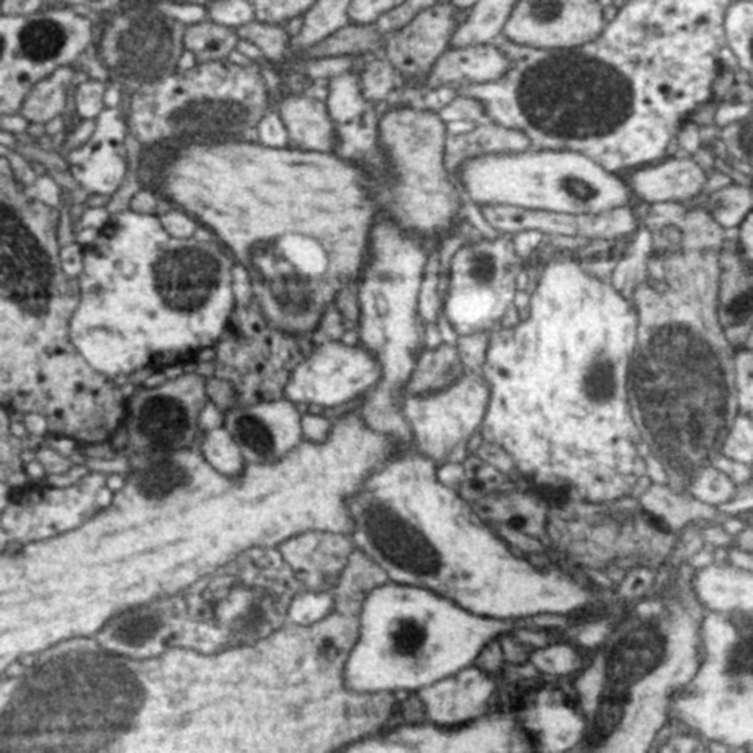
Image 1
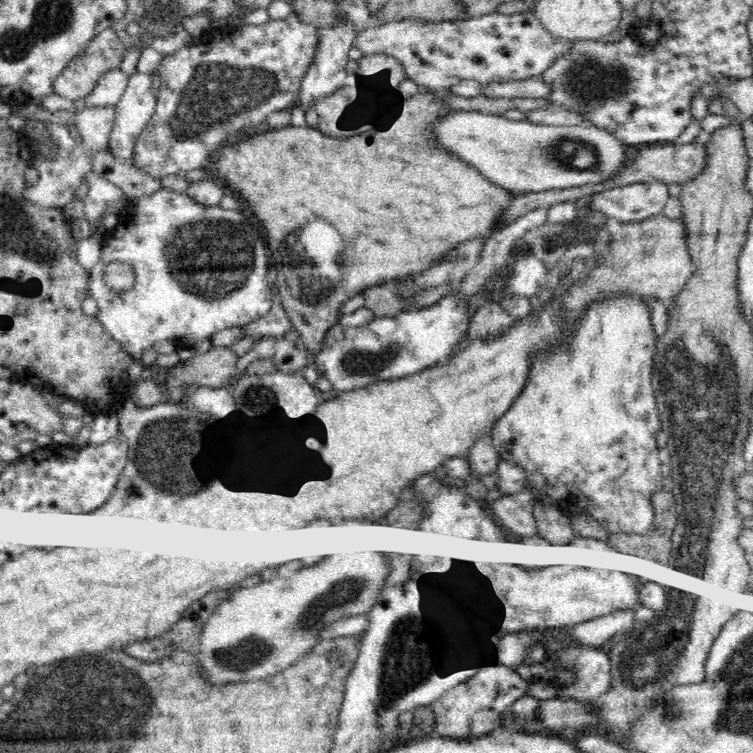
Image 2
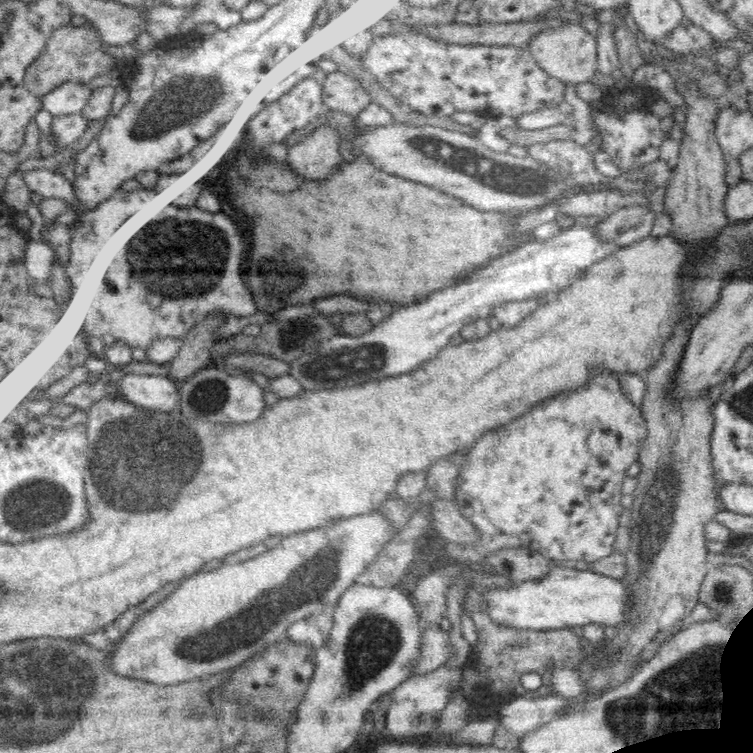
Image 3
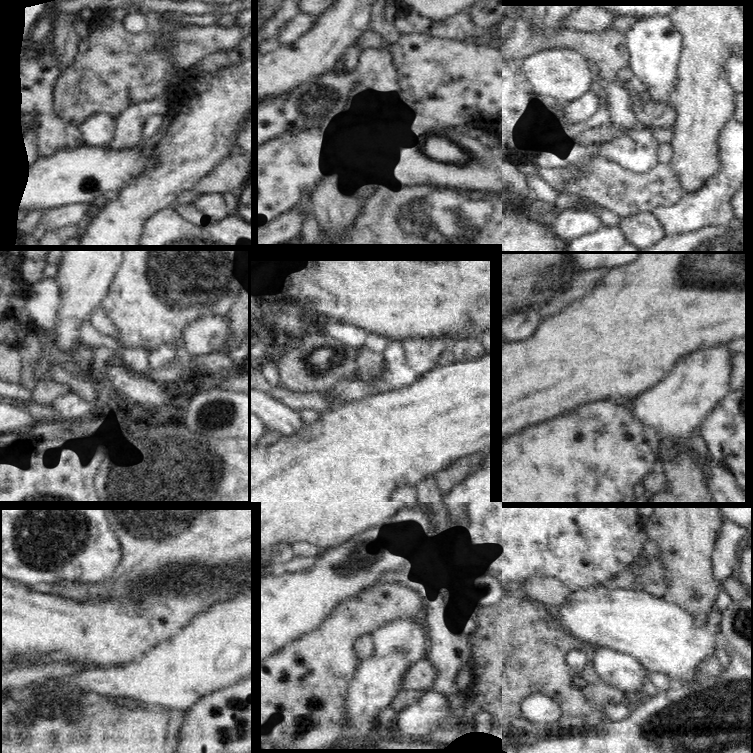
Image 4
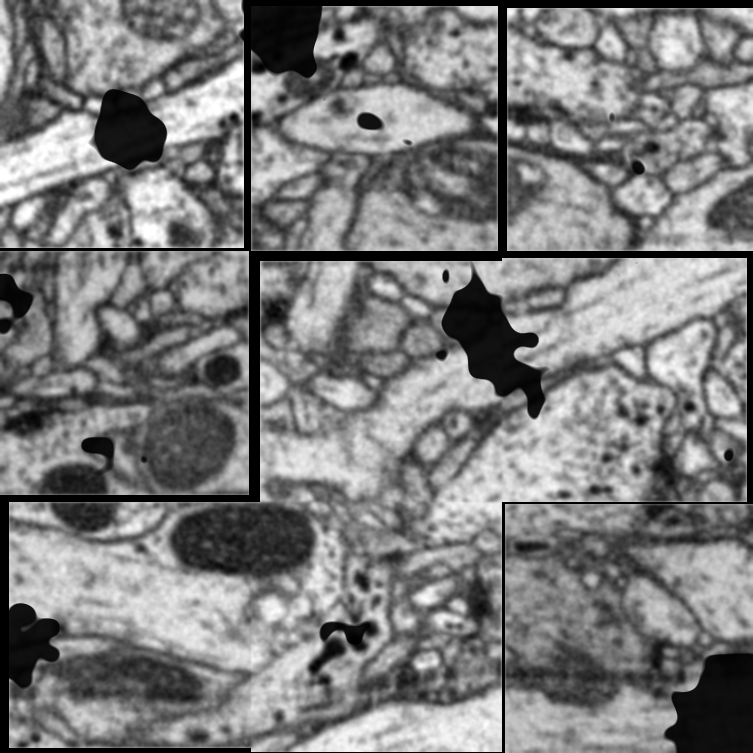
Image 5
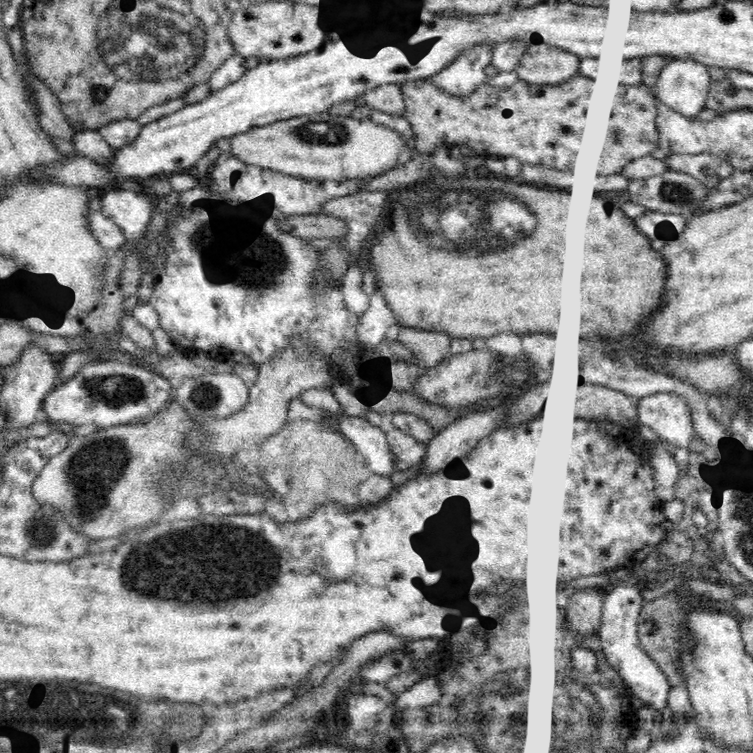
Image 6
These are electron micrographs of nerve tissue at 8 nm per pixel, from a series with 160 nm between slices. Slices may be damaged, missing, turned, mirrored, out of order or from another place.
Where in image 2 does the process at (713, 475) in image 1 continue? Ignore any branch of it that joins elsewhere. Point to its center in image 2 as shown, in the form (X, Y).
(752, 488)

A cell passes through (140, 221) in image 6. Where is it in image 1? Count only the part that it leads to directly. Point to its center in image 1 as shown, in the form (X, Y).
(149, 301)

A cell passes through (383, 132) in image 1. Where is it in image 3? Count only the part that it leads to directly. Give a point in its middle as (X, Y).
(364, 234)

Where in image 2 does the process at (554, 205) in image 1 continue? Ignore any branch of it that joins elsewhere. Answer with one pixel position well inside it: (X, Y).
(527, 158)

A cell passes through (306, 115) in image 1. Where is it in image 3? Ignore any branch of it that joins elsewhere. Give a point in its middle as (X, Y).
(315, 159)

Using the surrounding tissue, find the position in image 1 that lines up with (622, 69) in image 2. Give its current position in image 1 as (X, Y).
(596, 83)

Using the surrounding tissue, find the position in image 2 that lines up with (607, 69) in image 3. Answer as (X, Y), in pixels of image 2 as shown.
(626, 29)

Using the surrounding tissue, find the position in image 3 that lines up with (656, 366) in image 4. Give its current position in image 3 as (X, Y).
(653, 353)

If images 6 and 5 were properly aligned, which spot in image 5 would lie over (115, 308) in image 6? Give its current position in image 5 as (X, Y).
(139, 277)

